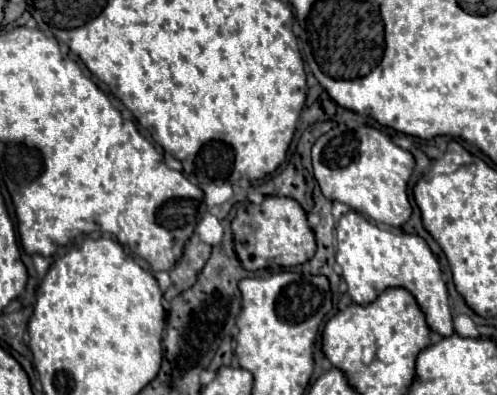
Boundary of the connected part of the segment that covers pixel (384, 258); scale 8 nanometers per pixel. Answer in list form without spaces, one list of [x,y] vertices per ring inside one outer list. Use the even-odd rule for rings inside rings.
[[[349,211],[337,223],[337,263],[341,267],[341,277],[347,283],[347,293],[357,305],[369,305],[383,289],[403,287],[417,299],[427,325],[433,333],[441,337],[453,335],[451,309],[447,315],[447,287],[441,277],[439,263],[425,239],[419,235],[391,233],[387,229],[369,223],[361,213]]]

